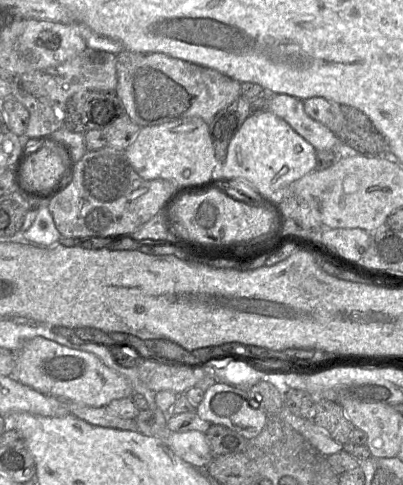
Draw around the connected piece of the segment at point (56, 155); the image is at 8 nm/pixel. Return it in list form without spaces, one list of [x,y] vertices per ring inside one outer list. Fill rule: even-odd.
[[[51,145],[27,158],[22,168],[21,181],[29,192],[45,194],[58,183],[65,169],[62,152]]]

